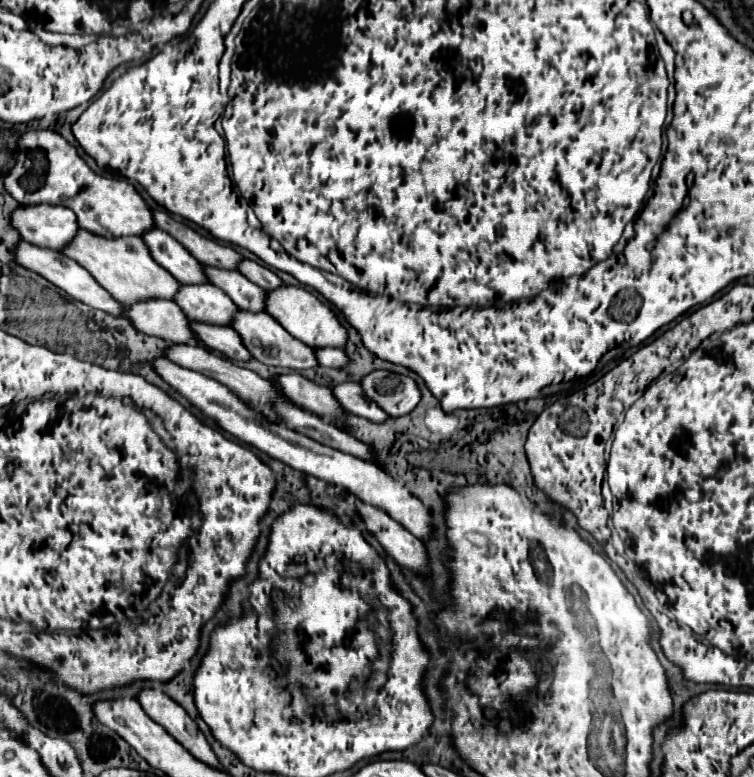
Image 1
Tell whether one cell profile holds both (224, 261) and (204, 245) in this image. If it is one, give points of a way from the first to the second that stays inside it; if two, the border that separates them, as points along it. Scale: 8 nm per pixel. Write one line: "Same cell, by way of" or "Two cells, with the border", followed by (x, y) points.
Same cell, by way of (224, 260)

